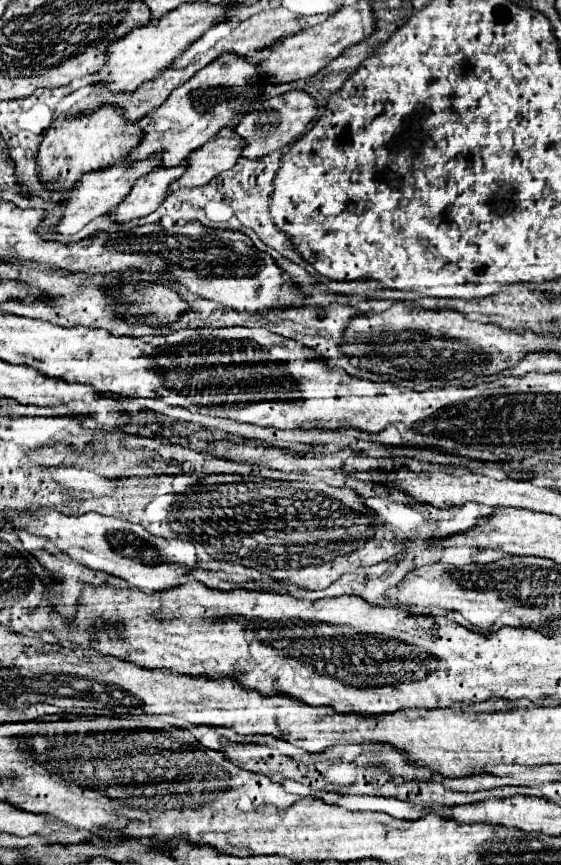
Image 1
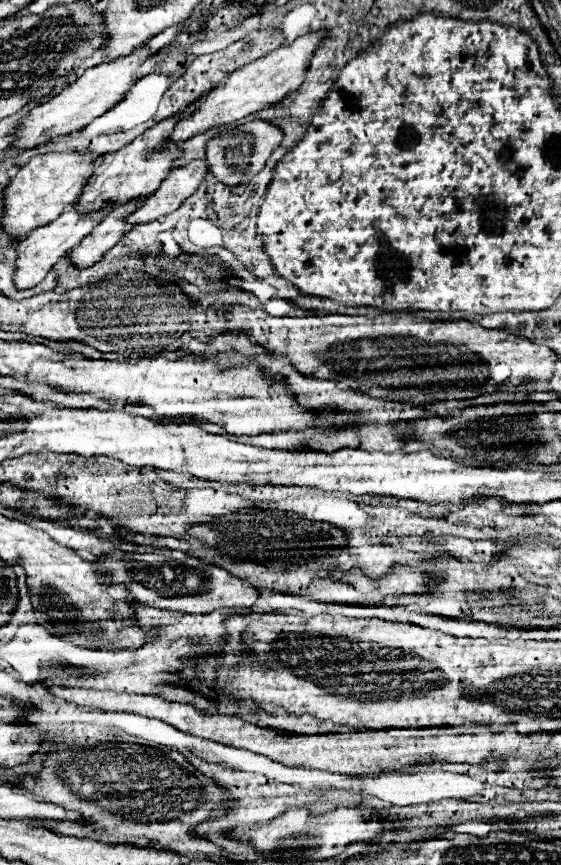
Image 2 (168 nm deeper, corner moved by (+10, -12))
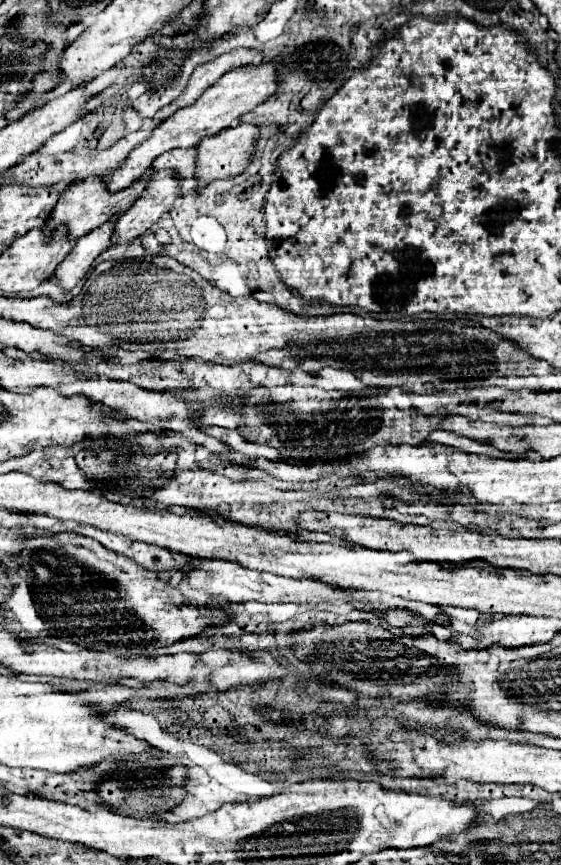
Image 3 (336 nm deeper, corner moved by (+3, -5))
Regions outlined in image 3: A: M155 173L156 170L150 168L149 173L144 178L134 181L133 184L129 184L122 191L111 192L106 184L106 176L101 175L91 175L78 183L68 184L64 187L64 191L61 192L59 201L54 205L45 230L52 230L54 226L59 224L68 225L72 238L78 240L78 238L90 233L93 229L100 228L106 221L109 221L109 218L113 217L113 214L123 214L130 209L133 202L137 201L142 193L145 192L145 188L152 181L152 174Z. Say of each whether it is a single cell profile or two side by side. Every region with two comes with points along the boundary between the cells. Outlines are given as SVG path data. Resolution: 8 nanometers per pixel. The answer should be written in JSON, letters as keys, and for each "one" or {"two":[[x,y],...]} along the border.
{"A":"one"}

